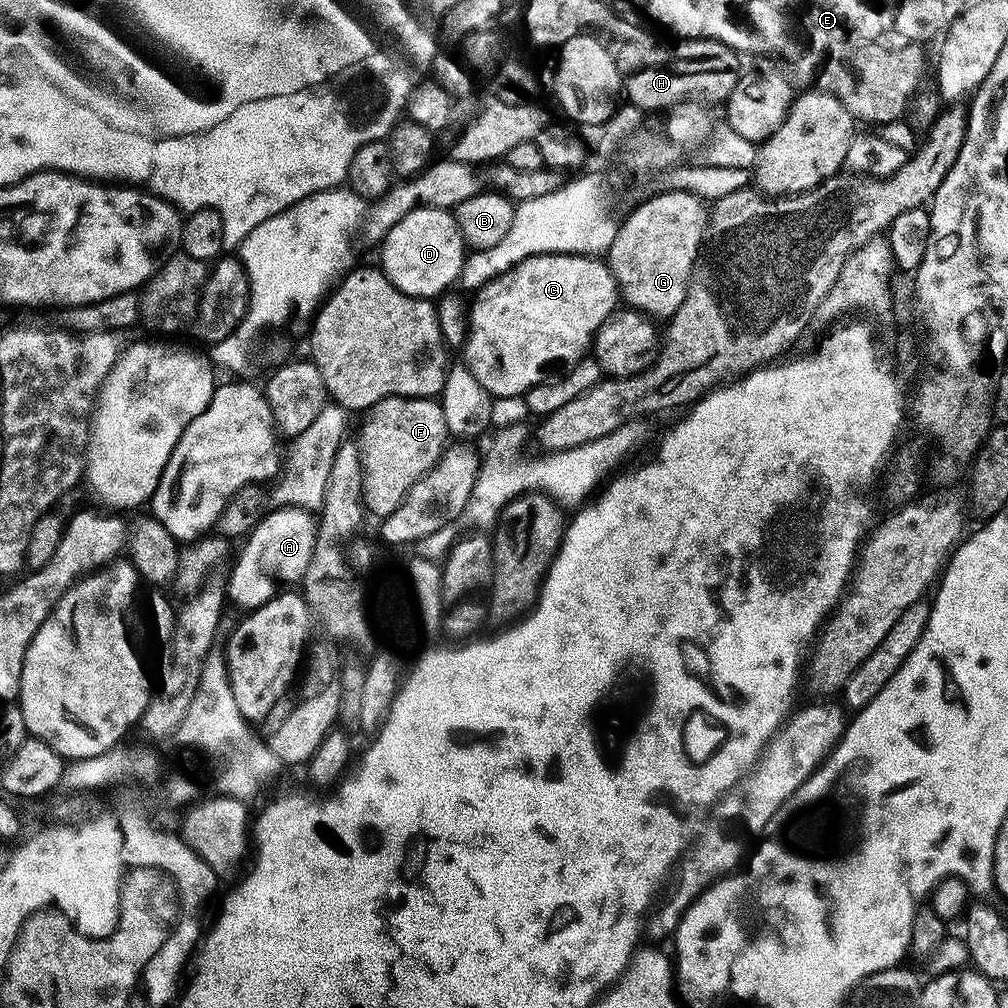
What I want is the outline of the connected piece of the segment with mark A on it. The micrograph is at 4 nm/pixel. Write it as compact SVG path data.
M279 508L263 517L245 541L246 545L227 579L227 599L244 612L256 611L275 599L286 587L303 583L317 546L319 523L313 513Z

